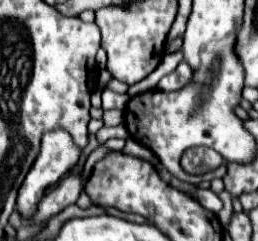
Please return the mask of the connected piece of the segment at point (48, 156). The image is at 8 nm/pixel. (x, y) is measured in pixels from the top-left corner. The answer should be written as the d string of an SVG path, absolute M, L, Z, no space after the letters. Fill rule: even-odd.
M55 128L51 132L45 132L41 138L41 150L37 160L33 162L29 174L25 176L21 188L19 188L19 198L17 198L17 210L21 212L23 218L31 216L31 212L35 212L35 204L43 198L43 192L47 192L49 188L53 188L61 178L65 178L69 174L69 170L79 162L81 156L81 146L77 146L71 140L71 134L63 128Z

